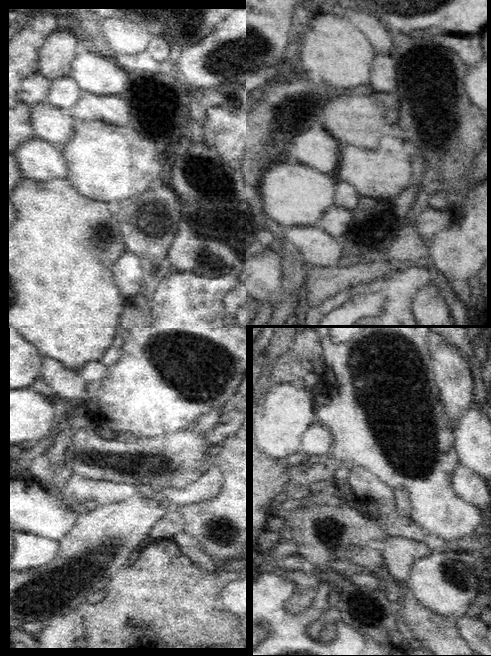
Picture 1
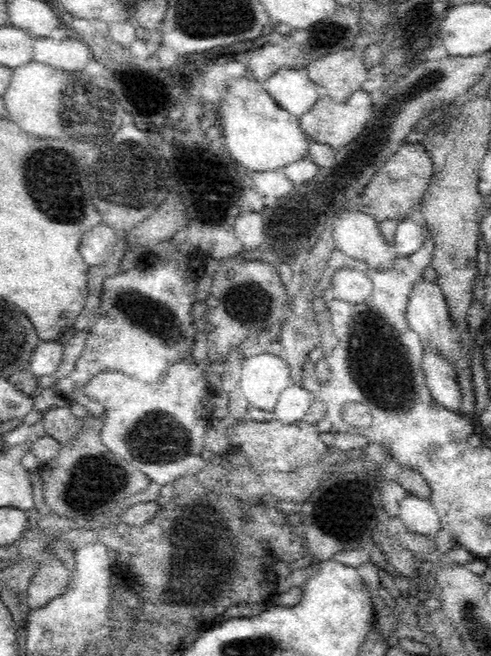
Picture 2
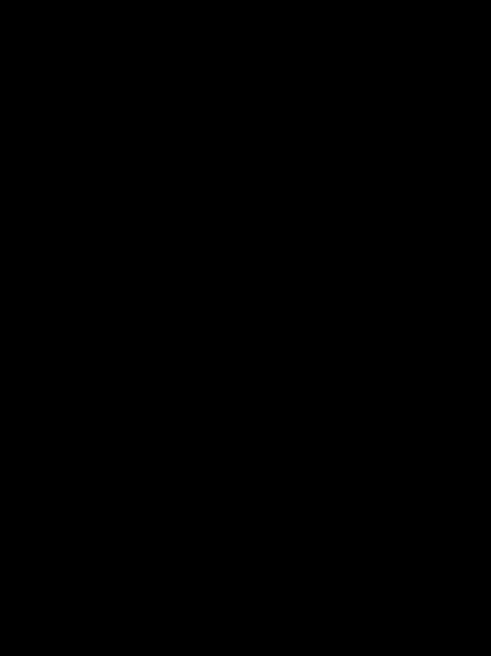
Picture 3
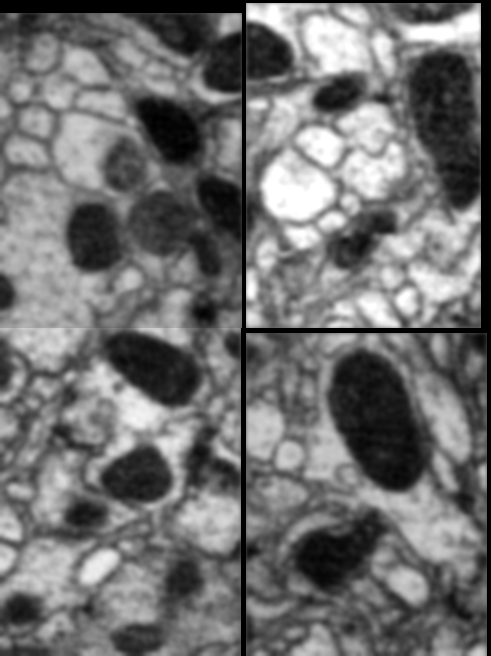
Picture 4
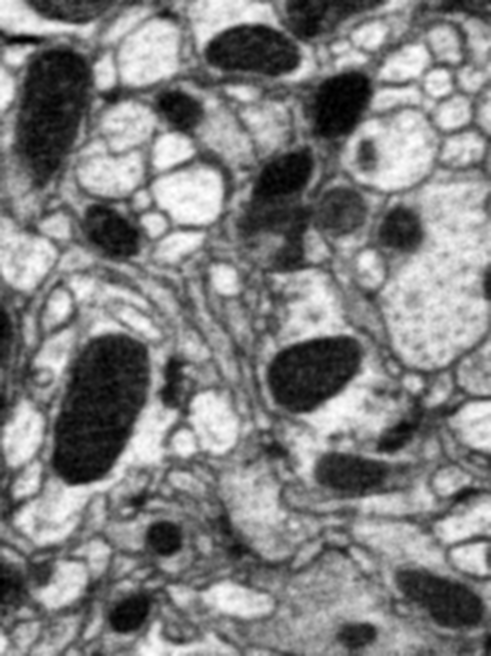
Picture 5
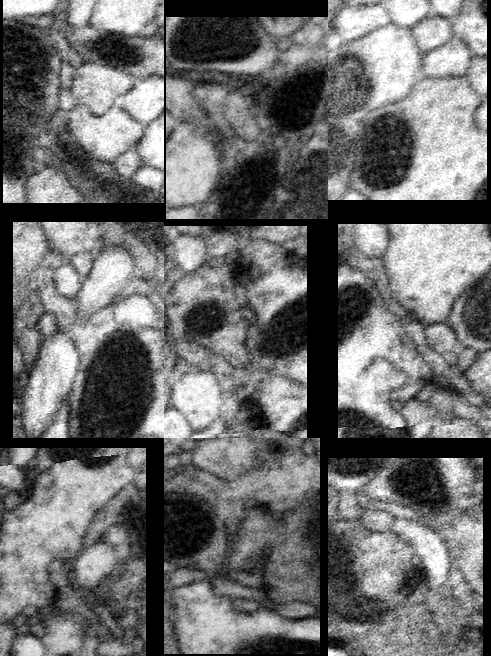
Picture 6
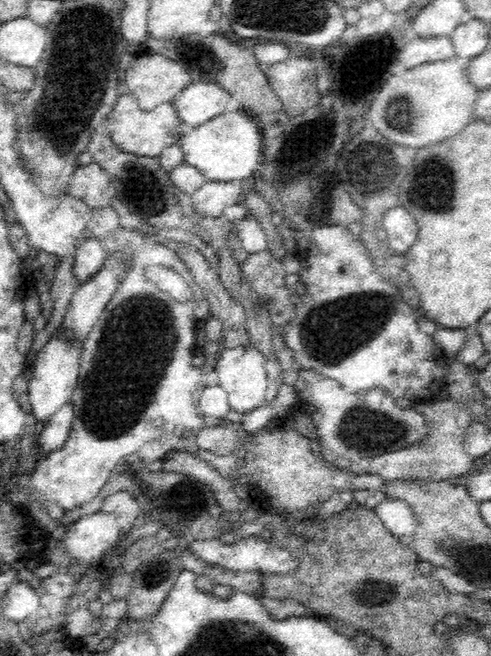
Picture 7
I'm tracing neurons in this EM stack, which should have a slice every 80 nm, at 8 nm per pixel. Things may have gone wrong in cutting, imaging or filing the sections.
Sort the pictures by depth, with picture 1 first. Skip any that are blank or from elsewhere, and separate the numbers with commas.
1, 5, 7, 4, 6, 2

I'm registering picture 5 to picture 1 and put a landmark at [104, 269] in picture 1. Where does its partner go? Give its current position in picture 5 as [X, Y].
[395, 260]

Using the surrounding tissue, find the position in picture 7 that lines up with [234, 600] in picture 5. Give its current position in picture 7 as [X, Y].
[263, 556]

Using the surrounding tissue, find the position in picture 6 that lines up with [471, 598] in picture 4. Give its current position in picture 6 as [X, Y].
[33, 587]

